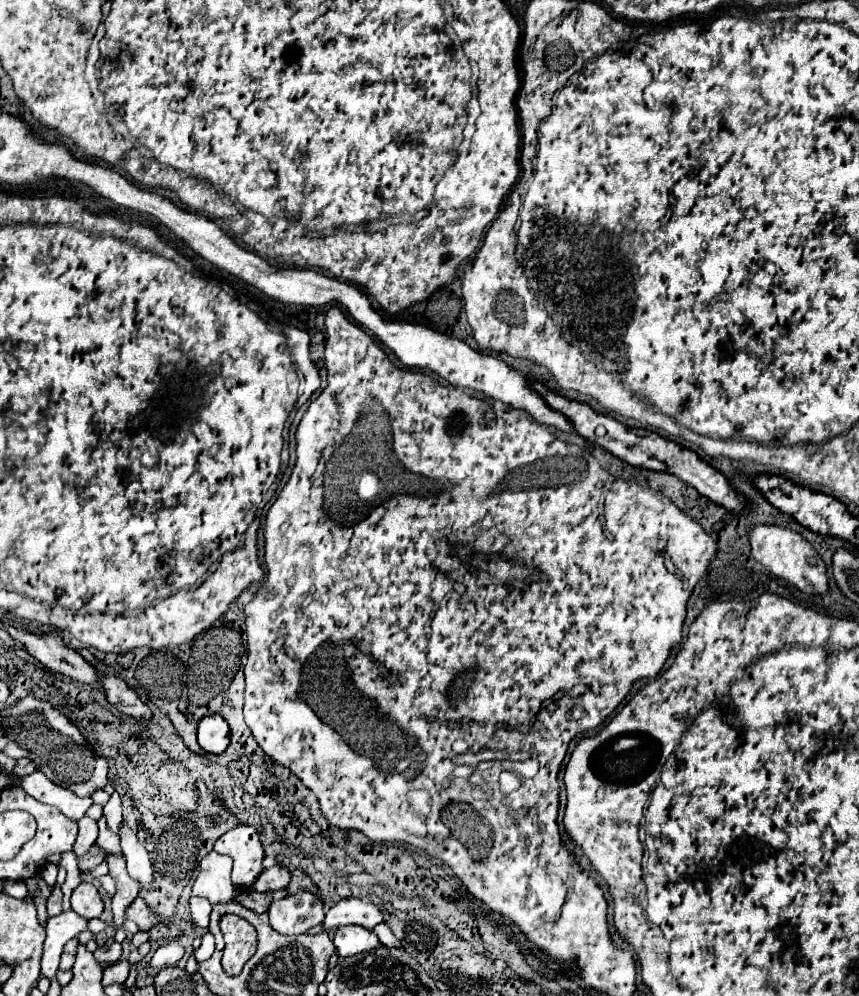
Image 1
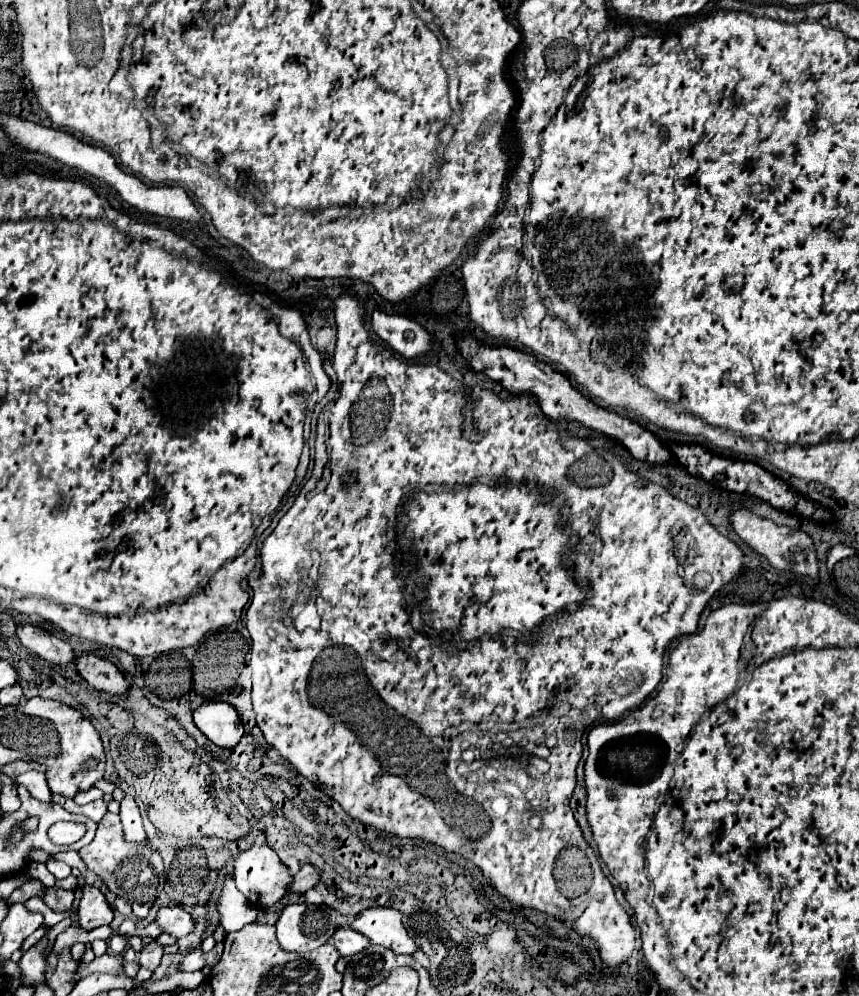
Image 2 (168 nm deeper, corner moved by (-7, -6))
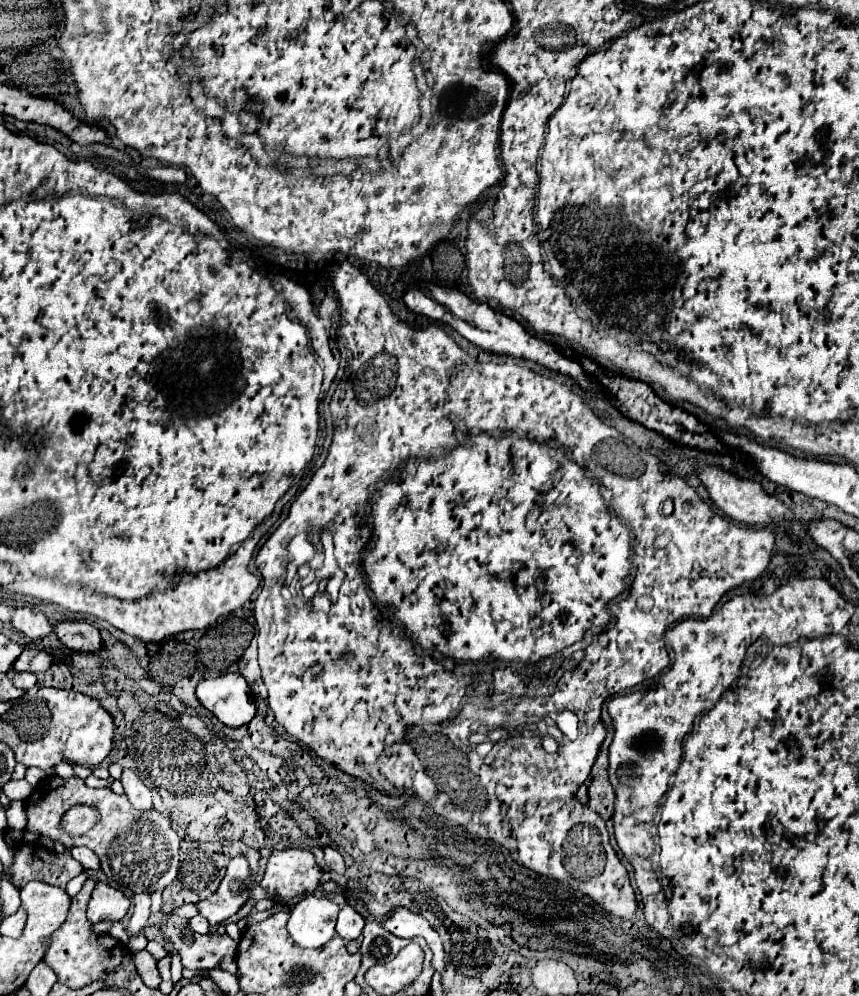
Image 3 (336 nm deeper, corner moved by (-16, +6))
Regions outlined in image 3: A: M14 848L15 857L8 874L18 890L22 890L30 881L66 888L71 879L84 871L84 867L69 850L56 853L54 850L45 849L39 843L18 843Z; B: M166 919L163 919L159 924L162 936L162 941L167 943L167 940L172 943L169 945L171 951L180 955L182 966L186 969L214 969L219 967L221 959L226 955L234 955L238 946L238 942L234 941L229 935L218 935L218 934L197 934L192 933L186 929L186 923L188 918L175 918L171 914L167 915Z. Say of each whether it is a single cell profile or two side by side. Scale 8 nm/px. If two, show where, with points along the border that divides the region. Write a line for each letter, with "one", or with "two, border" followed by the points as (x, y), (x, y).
A: one
B: one

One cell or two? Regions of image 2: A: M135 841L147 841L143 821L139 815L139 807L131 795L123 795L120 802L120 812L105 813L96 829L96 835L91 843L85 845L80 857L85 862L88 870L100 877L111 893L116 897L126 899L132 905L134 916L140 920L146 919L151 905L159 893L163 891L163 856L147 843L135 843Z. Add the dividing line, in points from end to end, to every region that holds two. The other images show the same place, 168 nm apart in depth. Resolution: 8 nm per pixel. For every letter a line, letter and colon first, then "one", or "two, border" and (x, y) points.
A: two, border (118, 813), (123, 836), (134, 843)

